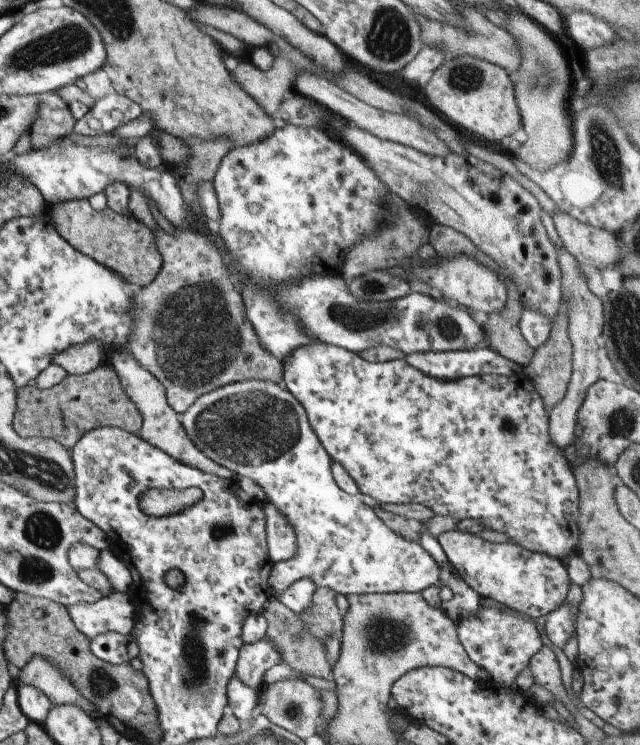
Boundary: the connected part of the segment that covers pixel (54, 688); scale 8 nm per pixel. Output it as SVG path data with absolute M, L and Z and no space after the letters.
M31 658L25 666L19 669L17 685L33 687L43 692L51 704L73 703L81 708L85 714L96 718L96 708L87 702L83 696L77 694L73 684L57 670L56 666L49 664L45 658Z

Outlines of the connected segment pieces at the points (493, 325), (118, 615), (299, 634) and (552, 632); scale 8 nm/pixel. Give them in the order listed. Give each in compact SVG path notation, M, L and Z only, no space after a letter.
M505 280L503 284L508 301L499 313L488 314L488 325L481 325L484 328L484 346L524 368L530 365L534 349L523 340L518 327L518 318L522 311L520 294L515 290L513 281Z
M113 591L96 602L79 602L66 608L77 631L88 640L103 632L128 634L134 624L134 607L125 593Z
M271 596L267 600L262 614L267 622L265 638L269 638L269 642L276 649L278 648L281 664L310 677L332 680L332 667L325 661L324 646L321 646L317 640L313 640L313 636L301 626L295 613L289 611L289 608L285 608L279 600Z
M563 600L557 608L545 614L542 634L551 644L562 649L565 642L571 638L571 634L576 634L575 623L576 614L569 610L567 600Z

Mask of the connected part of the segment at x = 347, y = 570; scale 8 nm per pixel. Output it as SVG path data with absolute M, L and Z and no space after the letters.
M263 380L227 384L199 396L180 415L181 419L178 419L183 432L199 452L235 476L246 477L259 486L265 499L291 524L295 534L295 556L289 556L287 560L274 559L268 582L272 594L281 594L299 578L309 578L316 588L327 588L343 595L422 592L429 586L441 588L439 567L418 539L405 540L405 536L399 536L379 520L374 508L337 488L327 452L309 427L303 408L282 384Z

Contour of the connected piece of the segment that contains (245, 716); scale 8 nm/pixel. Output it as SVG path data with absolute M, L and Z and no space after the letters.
M232 675L229 678L226 685L227 707L237 720L252 724L251 712L257 705L256 696L257 691L241 684L241 680L237 680L237 676Z

